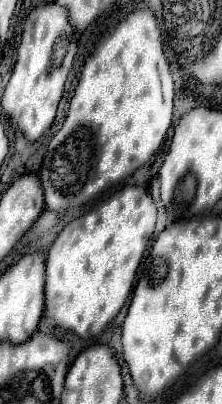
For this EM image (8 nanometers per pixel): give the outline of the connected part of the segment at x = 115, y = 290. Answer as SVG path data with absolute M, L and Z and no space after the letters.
M125 186L87 214L69 222L55 238L47 256L47 282L45 282L45 314L61 330L69 330L81 338L99 336L107 324L119 314L133 288L133 280L151 240L157 220L157 208L143 186Z

